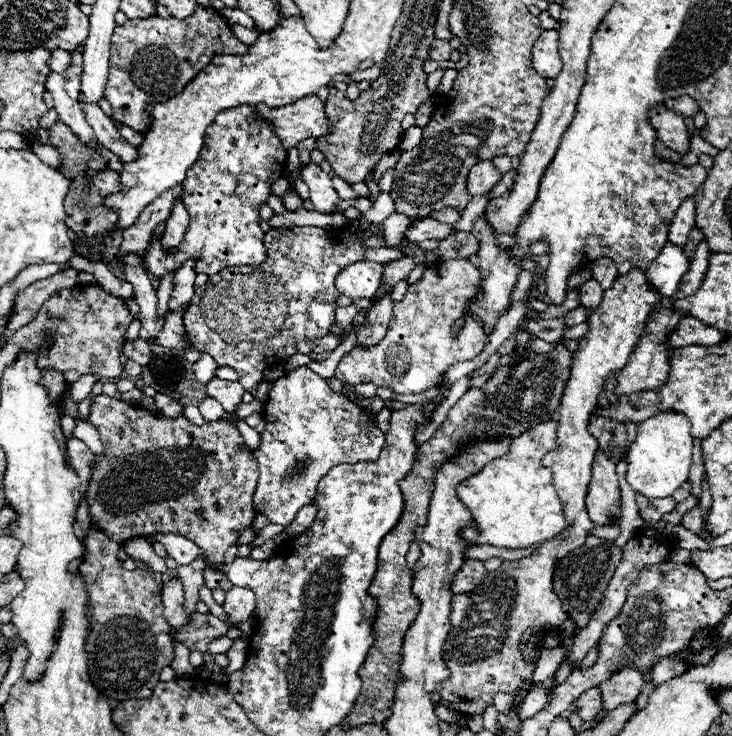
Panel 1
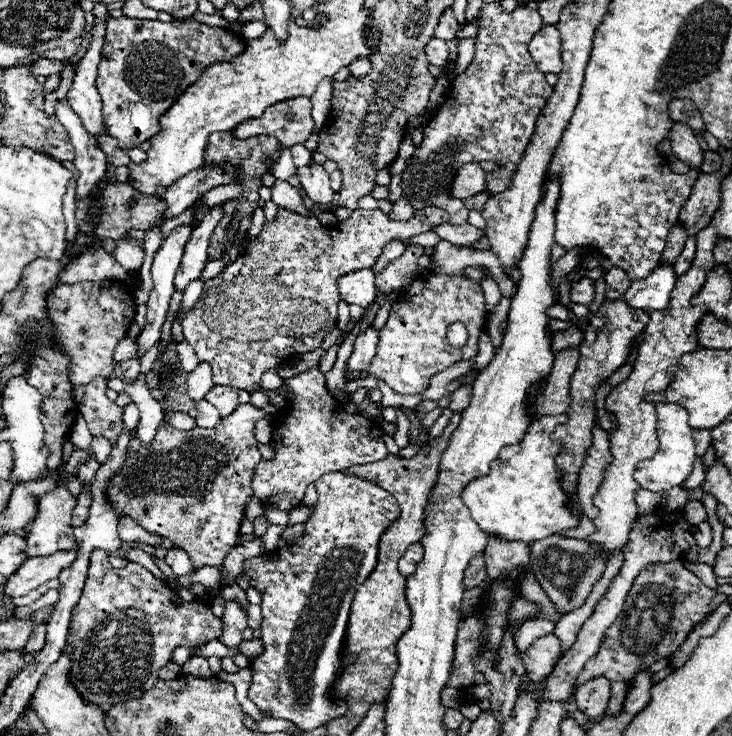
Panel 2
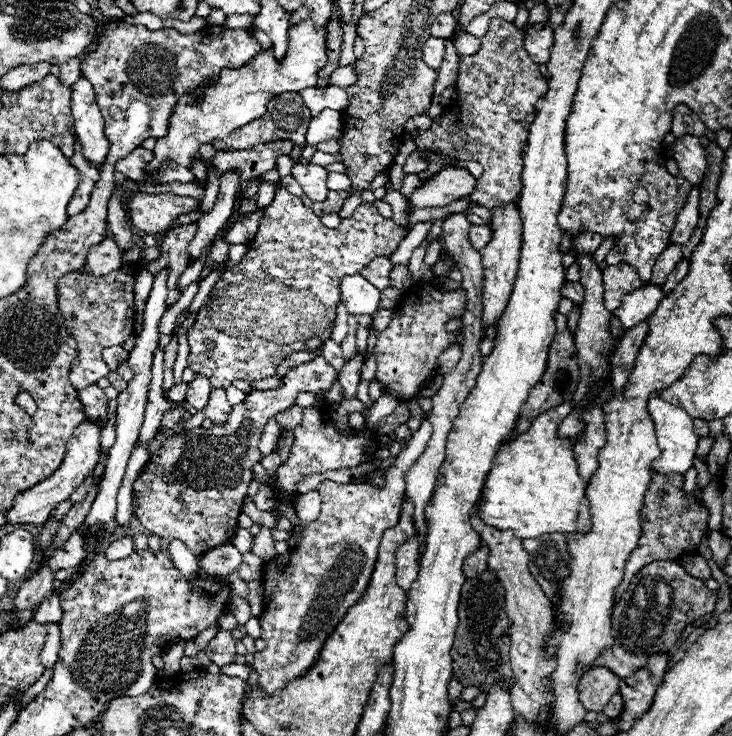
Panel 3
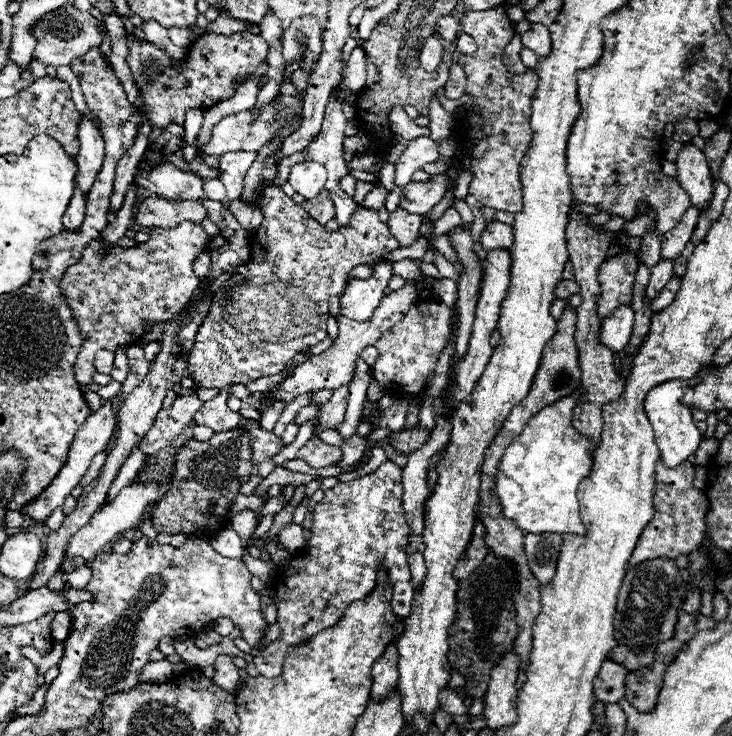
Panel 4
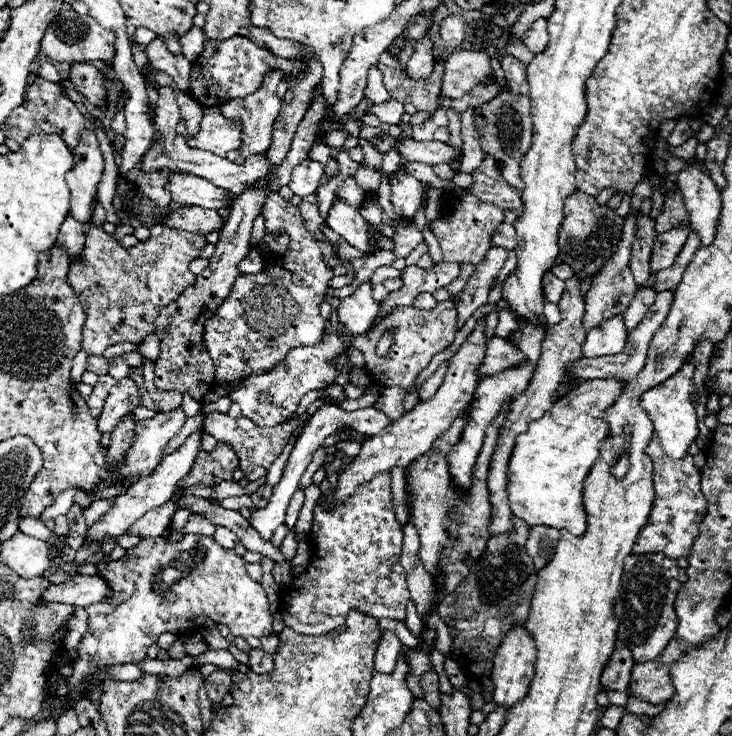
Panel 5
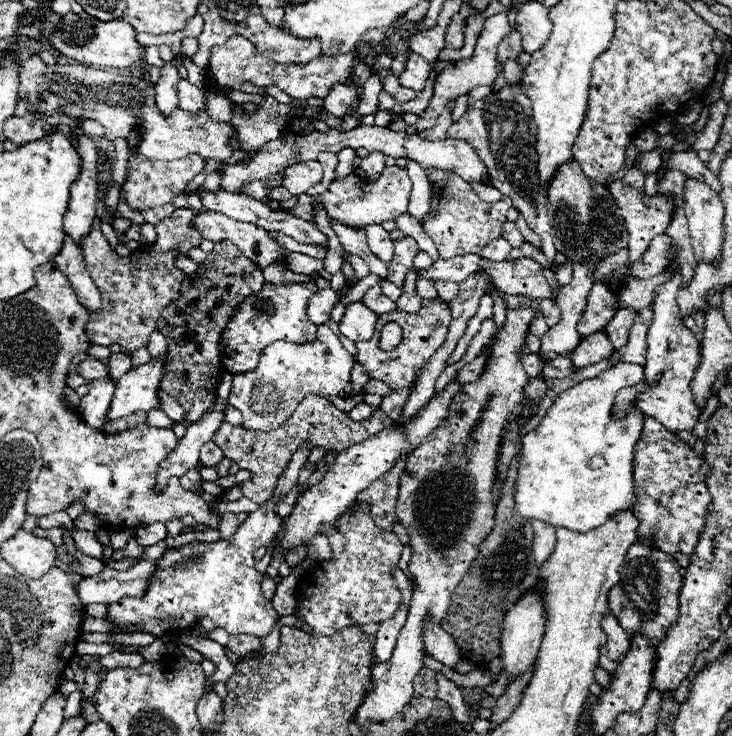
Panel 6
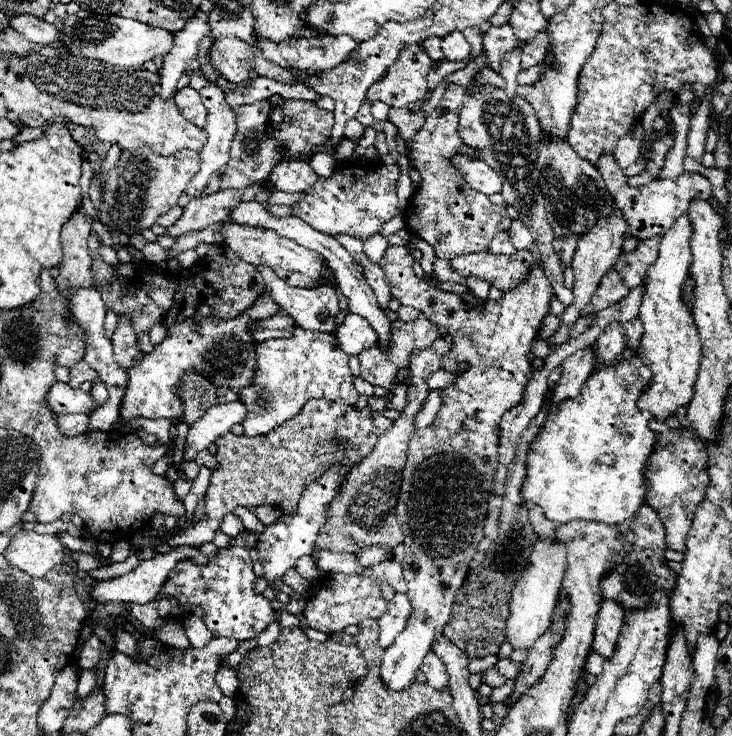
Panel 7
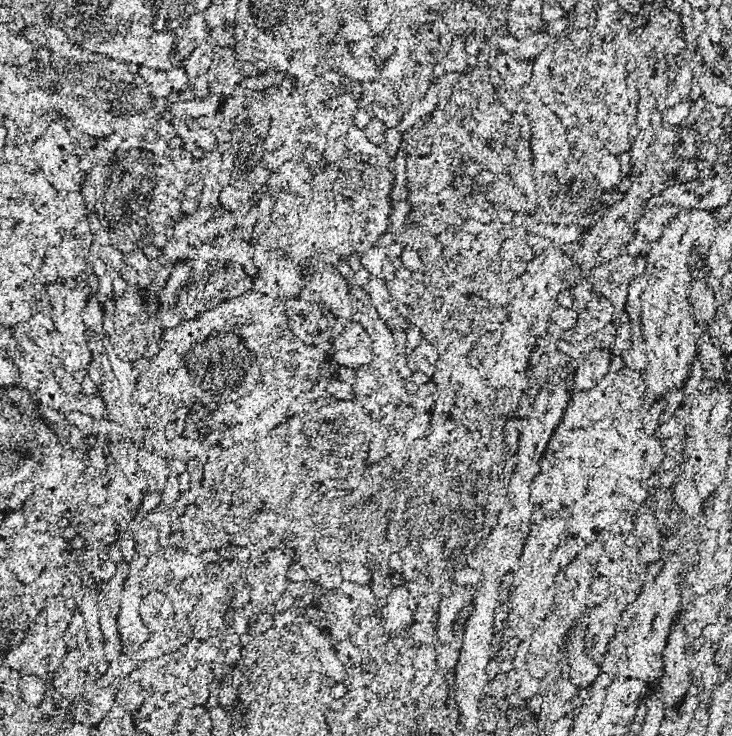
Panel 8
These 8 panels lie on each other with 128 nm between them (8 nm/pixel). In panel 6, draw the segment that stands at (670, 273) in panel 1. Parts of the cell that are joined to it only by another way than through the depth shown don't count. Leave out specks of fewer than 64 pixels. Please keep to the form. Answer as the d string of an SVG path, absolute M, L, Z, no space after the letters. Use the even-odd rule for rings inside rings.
M596 332L586 336L580 346L570 354L570 360L574 362L576 370L582 370L588 364L596 364L600 360L606 360L612 356L612 344L606 336L606 332Z

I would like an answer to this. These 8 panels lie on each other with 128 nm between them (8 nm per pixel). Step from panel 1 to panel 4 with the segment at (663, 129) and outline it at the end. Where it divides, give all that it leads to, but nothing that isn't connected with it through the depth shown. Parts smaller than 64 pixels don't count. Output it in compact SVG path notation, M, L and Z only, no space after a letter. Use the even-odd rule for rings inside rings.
M686 144L676 158L676 168L678 168L676 178L680 186L688 192L692 206L696 206L700 212L706 210L708 204L712 202L714 186L712 186L710 168L702 150L698 150L692 144Z

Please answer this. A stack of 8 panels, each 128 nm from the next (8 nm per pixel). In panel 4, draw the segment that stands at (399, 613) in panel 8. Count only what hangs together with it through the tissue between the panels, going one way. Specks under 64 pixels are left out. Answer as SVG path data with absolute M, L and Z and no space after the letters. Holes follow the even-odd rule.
M390 642L388 648L384 650L384 654L374 662L372 678L374 678L374 684L372 684L370 696L386 698L398 680L398 648L396 648L396 642Z

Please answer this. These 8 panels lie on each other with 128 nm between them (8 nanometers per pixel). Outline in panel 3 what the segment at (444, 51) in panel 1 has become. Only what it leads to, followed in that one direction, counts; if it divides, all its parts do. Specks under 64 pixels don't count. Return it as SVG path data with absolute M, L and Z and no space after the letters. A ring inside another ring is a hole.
M430 36L424 44L424 62L434 70L438 70L444 60L444 42L446 42L444 38Z

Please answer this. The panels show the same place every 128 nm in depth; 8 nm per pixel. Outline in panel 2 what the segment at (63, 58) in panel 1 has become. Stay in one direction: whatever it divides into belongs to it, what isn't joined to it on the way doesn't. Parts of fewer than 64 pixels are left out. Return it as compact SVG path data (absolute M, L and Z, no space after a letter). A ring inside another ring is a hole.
M42 58L42 60L38 60L36 64L32 64L30 68L32 68L32 74L34 74L34 76L50 76L50 74L62 70L62 62Z

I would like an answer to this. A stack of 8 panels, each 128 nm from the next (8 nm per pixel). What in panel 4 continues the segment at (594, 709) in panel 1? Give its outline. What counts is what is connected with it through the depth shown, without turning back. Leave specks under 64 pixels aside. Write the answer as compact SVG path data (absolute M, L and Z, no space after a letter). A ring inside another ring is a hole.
M604 660L596 680L594 680L594 696L600 702L618 702L624 698L624 682L626 682L628 670L622 664L616 664L612 660Z

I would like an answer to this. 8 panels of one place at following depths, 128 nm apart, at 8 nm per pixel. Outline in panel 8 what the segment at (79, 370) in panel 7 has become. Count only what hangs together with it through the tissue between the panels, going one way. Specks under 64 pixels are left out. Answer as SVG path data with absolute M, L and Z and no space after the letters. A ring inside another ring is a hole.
M86 370L66 374L66 376L60 380L60 388L62 388L64 392L72 392L72 394L76 394L76 392L80 392L80 384L82 384L84 378L86 378Z

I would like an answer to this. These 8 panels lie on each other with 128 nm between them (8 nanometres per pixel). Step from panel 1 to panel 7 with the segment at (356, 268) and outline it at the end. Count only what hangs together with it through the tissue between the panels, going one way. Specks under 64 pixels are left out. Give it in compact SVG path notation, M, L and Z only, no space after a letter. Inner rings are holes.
M348 312L344 324L334 330L334 336L348 356L358 356L358 352L368 350L376 344L376 332L372 326L362 316L352 312Z

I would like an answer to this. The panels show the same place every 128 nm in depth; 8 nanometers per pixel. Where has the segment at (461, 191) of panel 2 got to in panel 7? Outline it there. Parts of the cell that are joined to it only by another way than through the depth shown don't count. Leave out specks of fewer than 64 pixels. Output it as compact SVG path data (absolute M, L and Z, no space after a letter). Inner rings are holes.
M382 164L376 170L372 170L372 168L346 168L346 170L336 170L334 176L330 176L330 178L320 176L320 180L314 184L312 192L308 192L302 200L292 204L292 216L304 220L308 226L312 226L318 232L324 232L328 236L348 234L348 236L360 236L360 240L366 240L372 234L376 234L386 220L400 214L398 196L396 196L398 174L400 174L400 168L396 164L392 164L392 166Z

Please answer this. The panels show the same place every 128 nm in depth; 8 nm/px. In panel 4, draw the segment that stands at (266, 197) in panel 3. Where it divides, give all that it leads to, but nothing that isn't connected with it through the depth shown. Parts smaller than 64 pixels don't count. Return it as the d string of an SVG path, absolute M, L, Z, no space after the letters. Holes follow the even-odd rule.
M234 200L234 202L228 206L228 210L236 216L236 220L240 222L240 226L242 226L244 230L248 230L248 232L256 230L256 228L260 226L260 222L262 222L262 212L260 212L258 204L252 208L252 206L242 206L240 200Z

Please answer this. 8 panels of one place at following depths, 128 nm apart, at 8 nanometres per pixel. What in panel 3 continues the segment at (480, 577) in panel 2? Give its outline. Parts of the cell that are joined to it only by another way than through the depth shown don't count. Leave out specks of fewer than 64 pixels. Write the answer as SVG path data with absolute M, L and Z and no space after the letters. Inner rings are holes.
M480 546L480 550L476 550L474 554L470 554L464 560L464 576L472 578L476 574L480 574L482 570L486 570L486 562L488 562L488 546Z

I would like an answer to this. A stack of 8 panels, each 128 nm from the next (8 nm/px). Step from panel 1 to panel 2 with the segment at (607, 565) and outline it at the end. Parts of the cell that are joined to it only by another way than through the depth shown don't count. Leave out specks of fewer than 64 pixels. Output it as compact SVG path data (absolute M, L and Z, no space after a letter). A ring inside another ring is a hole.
M552 534L544 540L532 542L530 562L534 576L540 580L540 586L544 588L552 604L556 604L556 610L560 614L568 614L580 608L586 602L588 594L592 592L596 580L602 576L602 570L606 568L606 562L598 558L596 550L590 548L588 542L578 538L564 538L560 534Z

